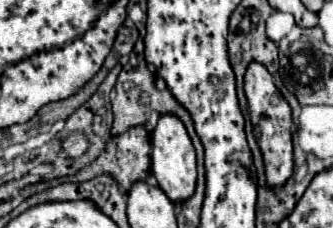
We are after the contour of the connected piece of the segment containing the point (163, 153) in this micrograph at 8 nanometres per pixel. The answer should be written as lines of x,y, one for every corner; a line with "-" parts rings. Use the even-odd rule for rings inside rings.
161,114
159,122
151,134
151,172
155,174
161,190
173,200
187,200
195,192
197,168
195,168
195,148
191,138
175,114

